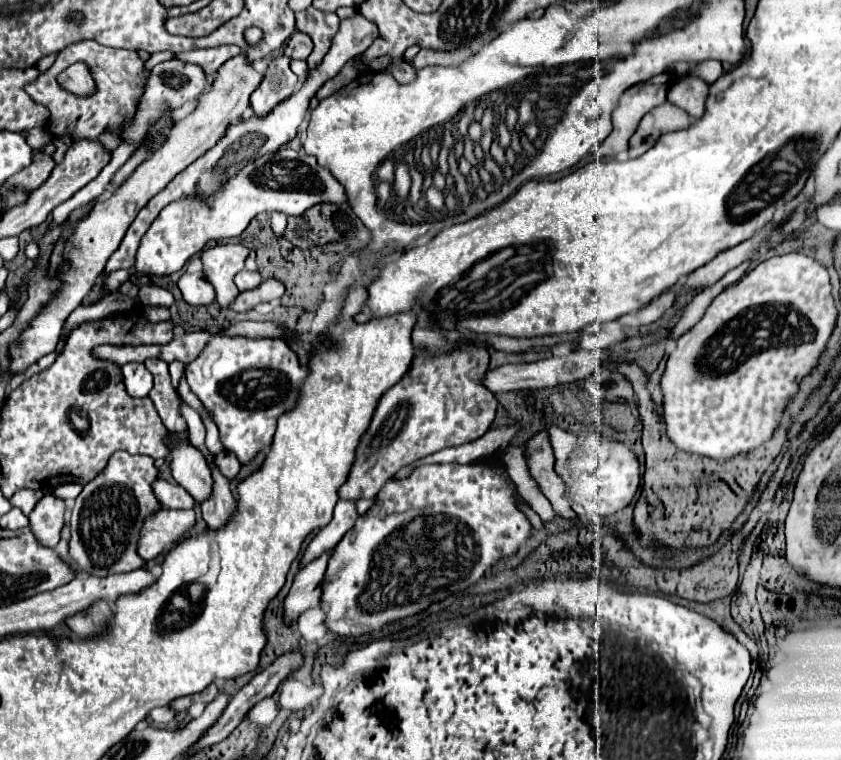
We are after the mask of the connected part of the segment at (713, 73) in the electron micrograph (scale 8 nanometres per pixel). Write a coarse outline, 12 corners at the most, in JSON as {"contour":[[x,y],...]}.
{"contour":[[702,61],[686,75],[714,83],[722,75],[718,61]]}

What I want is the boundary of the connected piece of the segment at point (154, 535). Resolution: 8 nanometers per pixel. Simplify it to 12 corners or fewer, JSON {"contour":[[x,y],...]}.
{"contour":[[158,509],[144,521],[138,555],[156,559],[192,525],[192,509]]}

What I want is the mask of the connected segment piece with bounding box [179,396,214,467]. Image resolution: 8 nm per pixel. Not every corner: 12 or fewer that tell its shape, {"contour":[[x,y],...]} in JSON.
{"contour":[[180,398],[192,445],[202,451],[208,466],[214,456],[205,445],[206,429],[199,414]]}

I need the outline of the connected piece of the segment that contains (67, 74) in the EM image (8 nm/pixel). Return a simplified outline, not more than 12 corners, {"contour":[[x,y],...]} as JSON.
{"contour":[[84,63],[70,65],[60,83],[76,95],[92,95],[94,83]]}

